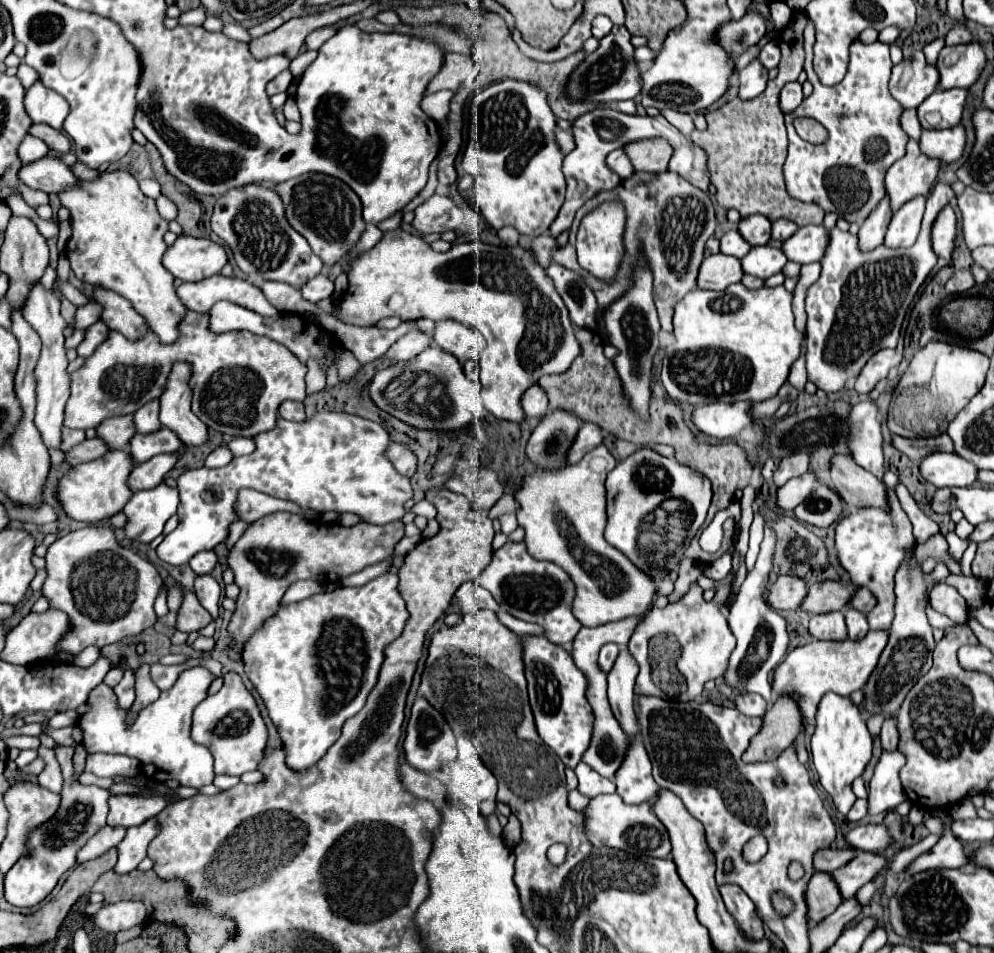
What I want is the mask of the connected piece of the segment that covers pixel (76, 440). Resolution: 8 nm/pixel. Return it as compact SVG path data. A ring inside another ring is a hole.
M63 427L63 443L61 443L61 449L65 451L65 453L69 453L75 445L79 445L81 441L85 439L85 431L73 431L73 429L67 429L67 427Z

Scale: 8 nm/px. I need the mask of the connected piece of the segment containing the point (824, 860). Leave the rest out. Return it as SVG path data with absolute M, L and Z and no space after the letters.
M849 847L849 849L839 849L839 851L833 851L833 849L825 849L821 853L817 853L817 871L833 871L833 869L839 869L843 865L847 865L853 857L857 855L857 849Z

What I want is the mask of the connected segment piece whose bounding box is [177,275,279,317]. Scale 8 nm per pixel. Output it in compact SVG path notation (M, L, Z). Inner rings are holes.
M209 277L201 283L181 283L177 287L177 295L181 303L197 313L207 313L217 301L225 299L237 303L245 309L251 309L263 317L273 317L279 311L267 301L263 291L249 281L237 277Z

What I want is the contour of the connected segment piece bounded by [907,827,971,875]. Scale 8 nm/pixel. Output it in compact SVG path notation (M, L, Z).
M947 827L943 831L943 837L937 841L937 845L919 855L909 867L907 867L907 873L913 875L913 873L919 873L919 871L927 871L927 869L939 869L939 867L949 867L949 869L957 869L959 865L967 865L971 863L971 853L961 845L959 839L953 837L951 829Z

